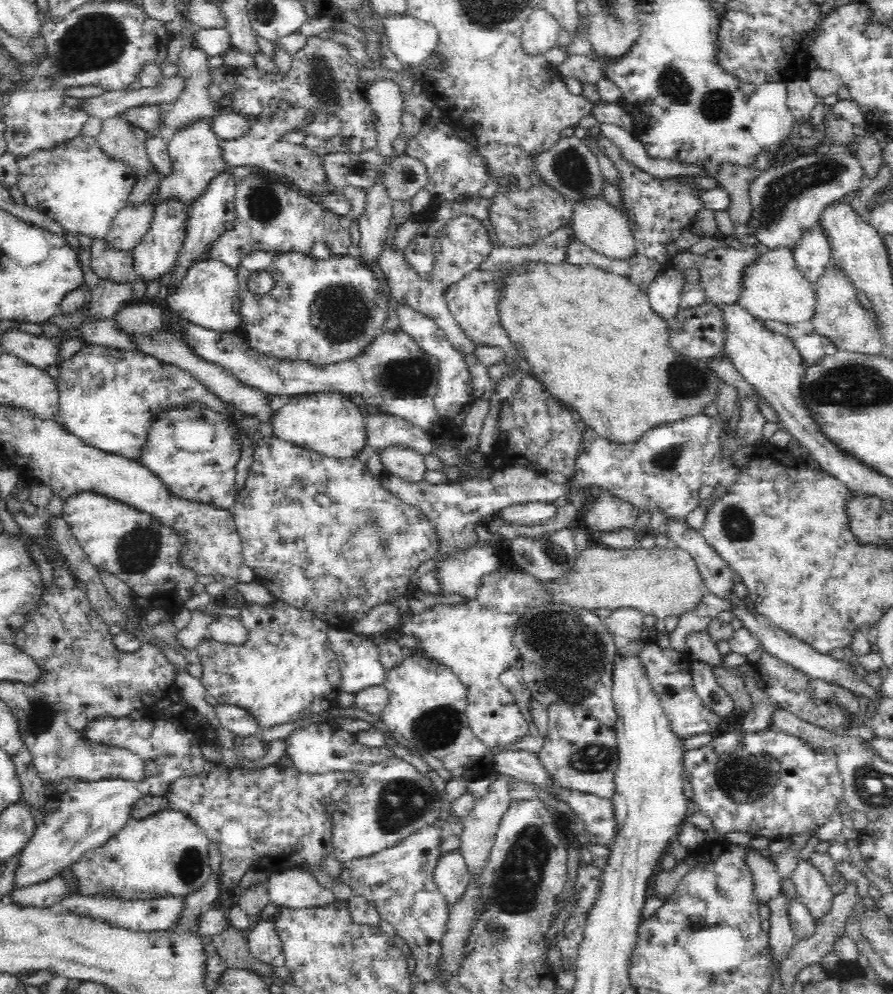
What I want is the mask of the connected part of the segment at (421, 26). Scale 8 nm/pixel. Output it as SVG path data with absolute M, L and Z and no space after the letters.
M408 14L384 19L384 33L388 37L389 50L396 54L403 65L420 64L437 50L439 42L438 31L431 24Z

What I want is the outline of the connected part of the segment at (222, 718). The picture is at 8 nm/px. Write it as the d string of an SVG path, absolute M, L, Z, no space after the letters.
M218 703L214 710L218 716L220 728L232 732L236 737L244 739L246 736L259 734L260 729L256 725L256 721L243 708L231 704Z

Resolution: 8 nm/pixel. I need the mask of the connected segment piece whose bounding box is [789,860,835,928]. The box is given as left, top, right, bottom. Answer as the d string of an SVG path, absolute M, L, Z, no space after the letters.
M799 860L789 880L796 888L797 899L806 905L813 919L813 928L832 908L833 892L829 889L823 874L809 861Z

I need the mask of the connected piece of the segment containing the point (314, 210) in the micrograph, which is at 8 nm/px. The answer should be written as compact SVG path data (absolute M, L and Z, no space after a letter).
M253 171L236 182L234 226L211 244L205 258L223 263L226 267L237 272L245 257L248 257L252 252L266 252L268 255L274 255L274 257L296 253L296 255L310 259L313 257L312 248L314 248L314 244L320 244L320 242L326 244L330 250L330 257L344 257L348 254L348 248L352 246L349 231L350 223L351 219L347 216L338 216L326 212L315 201L314 197L303 194L298 189L286 187L280 182L268 181L268 179L264 179L262 174L256 174Z

